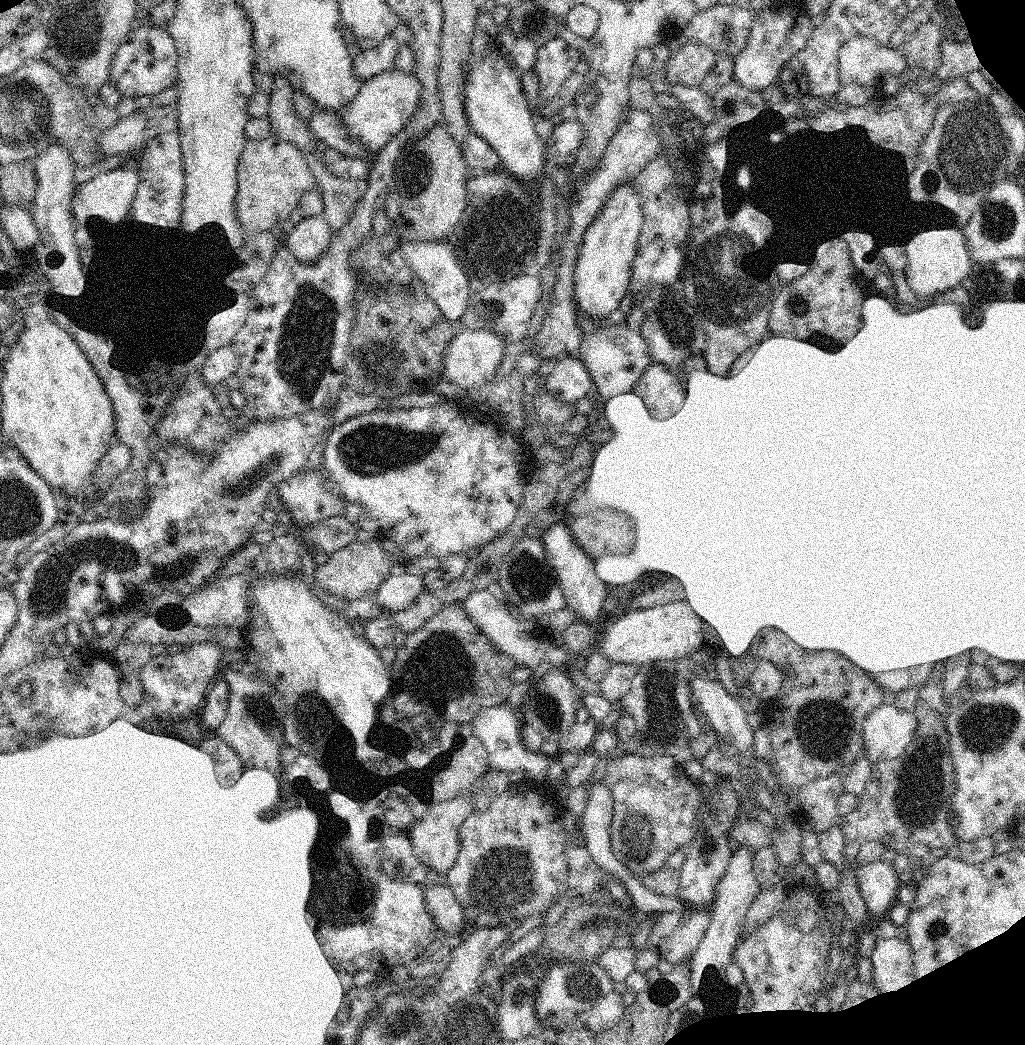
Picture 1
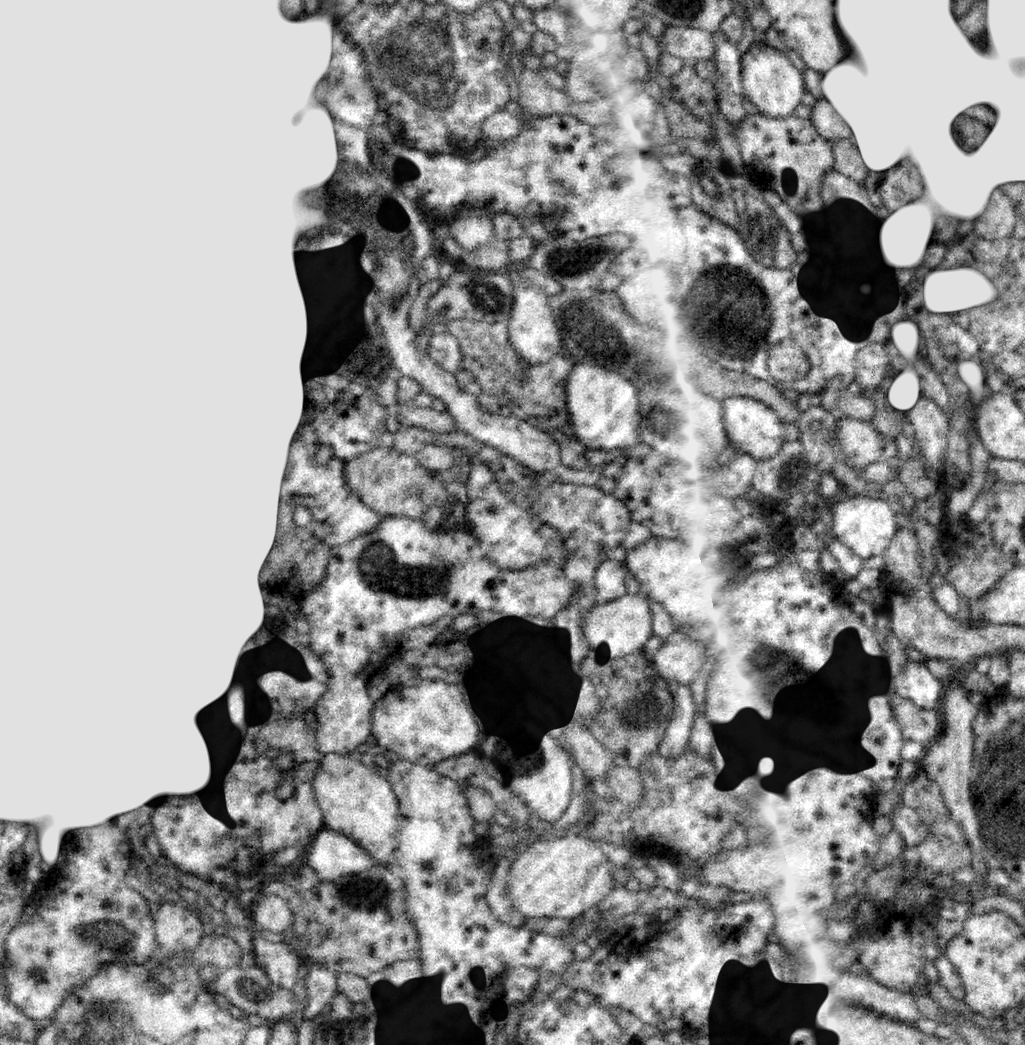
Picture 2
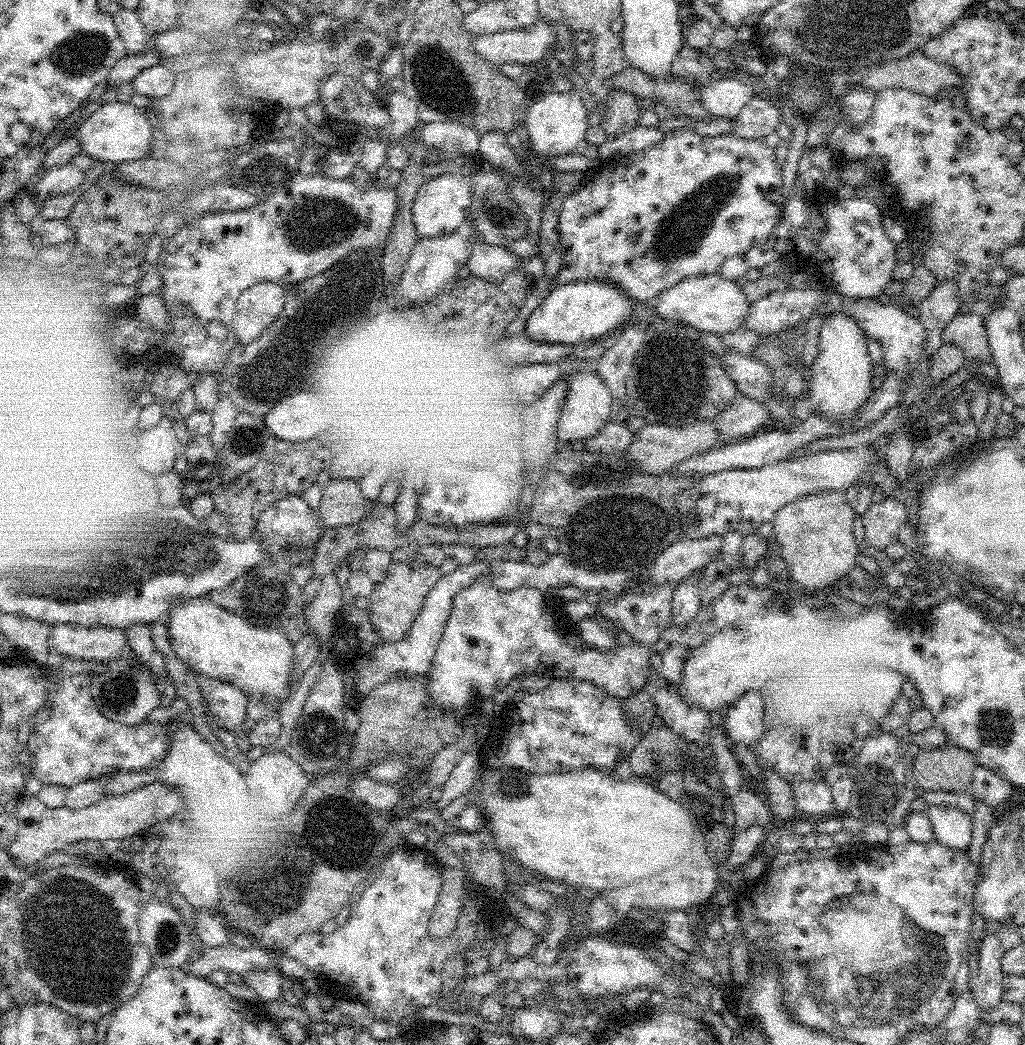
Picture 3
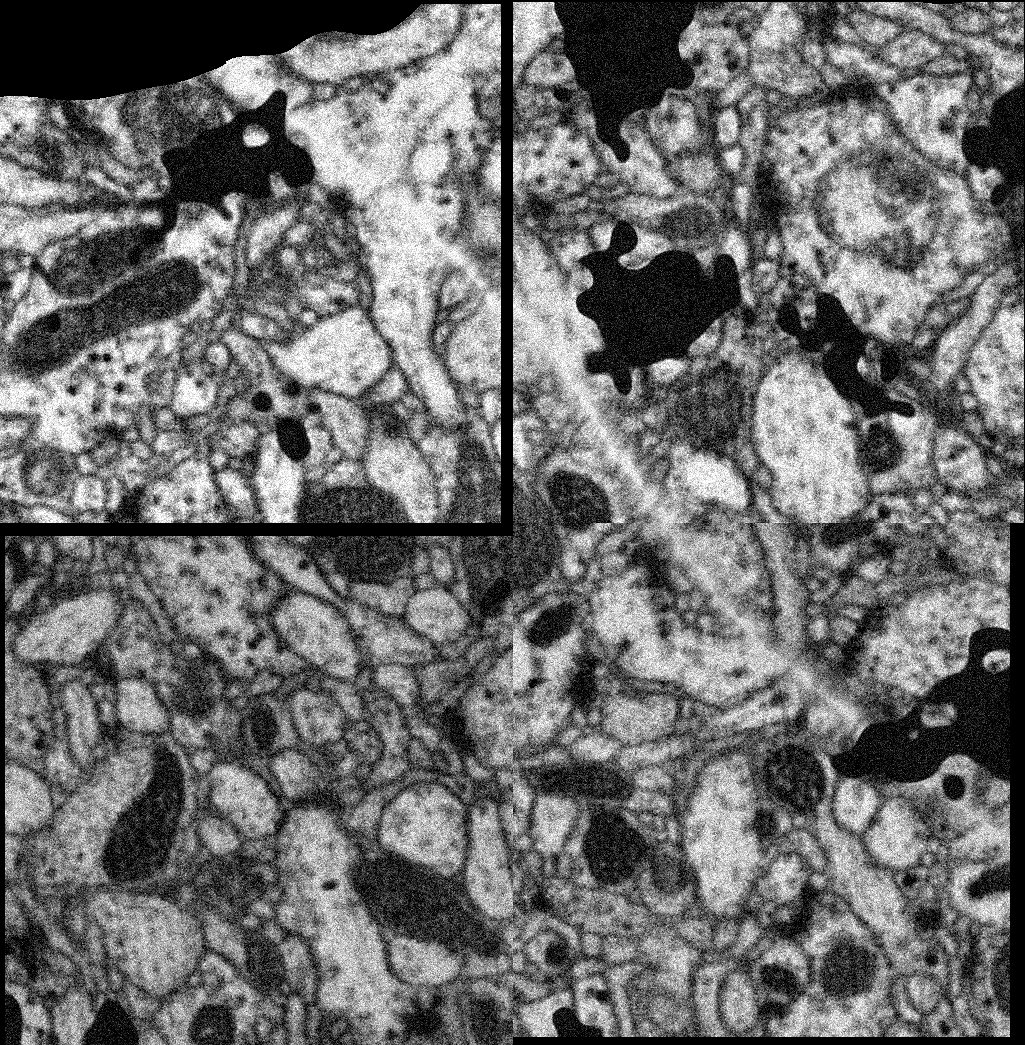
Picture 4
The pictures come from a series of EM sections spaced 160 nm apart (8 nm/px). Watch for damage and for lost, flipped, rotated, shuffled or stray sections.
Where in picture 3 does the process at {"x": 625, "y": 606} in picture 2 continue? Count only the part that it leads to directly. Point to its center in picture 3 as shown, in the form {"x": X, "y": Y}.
{"x": 589, "y": 408}

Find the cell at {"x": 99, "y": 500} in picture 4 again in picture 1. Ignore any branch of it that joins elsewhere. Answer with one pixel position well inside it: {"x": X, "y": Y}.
{"x": 688, "y": 64}

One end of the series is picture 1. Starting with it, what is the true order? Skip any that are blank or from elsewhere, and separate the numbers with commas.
1, 4, 3, 2

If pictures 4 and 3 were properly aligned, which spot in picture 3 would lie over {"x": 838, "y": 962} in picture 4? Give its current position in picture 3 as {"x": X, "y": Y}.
{"x": 133, "y": 743}

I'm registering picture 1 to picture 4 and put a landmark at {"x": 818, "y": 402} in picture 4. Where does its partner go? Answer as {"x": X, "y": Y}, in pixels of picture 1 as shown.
{"x": 47, "y": 419}

